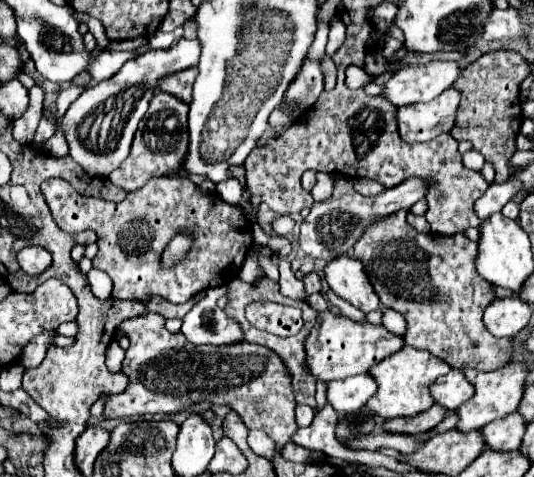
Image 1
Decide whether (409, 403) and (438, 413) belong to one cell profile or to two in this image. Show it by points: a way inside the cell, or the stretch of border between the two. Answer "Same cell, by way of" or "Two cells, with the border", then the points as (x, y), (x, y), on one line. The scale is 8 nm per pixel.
Two cells, with the border (383, 420), (395, 419), (398, 417), (413, 417), (414, 415), (419, 415), (421, 412), (428, 411), (428, 409), (430, 407), (433, 407), (435, 404)

